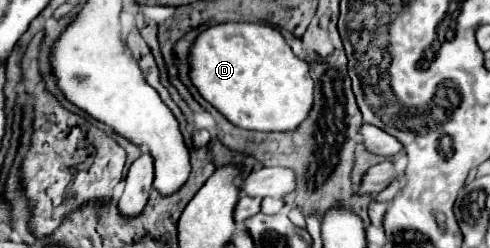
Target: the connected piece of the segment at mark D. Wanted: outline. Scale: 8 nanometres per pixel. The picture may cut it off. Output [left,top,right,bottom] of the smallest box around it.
[190,22,314,132]

